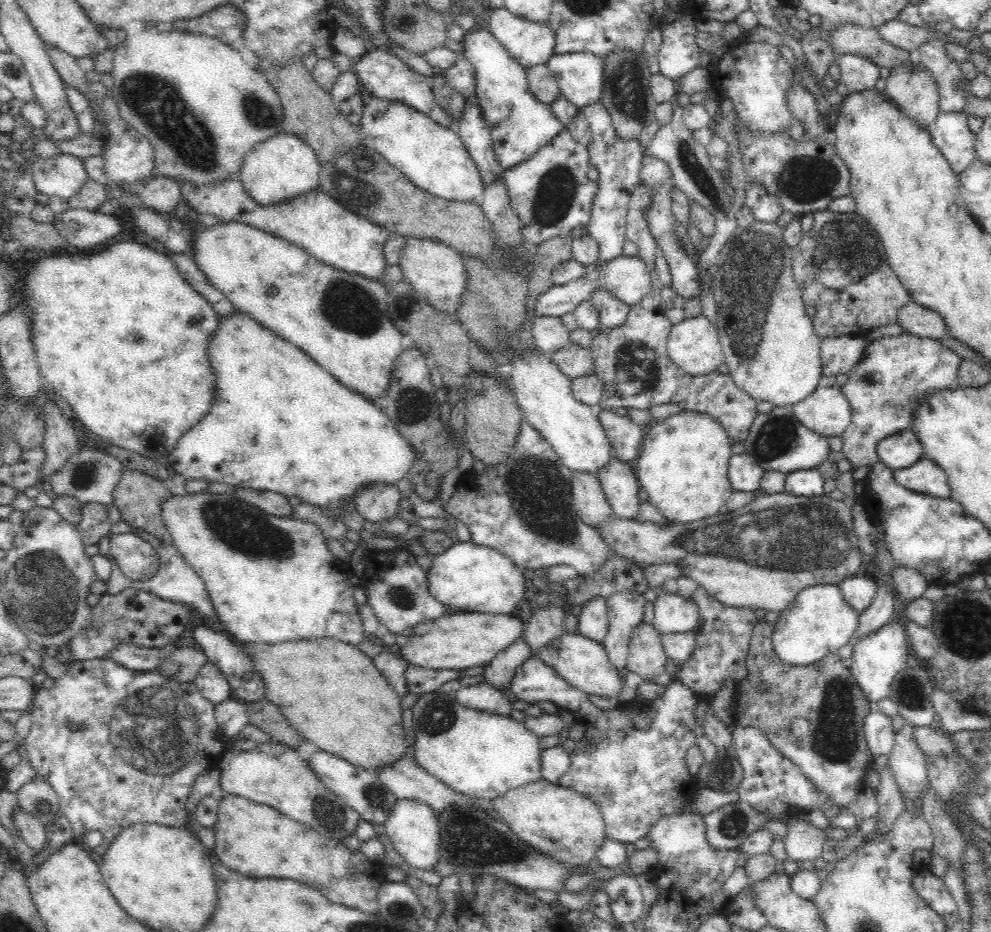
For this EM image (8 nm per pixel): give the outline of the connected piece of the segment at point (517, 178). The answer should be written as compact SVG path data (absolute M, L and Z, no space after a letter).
M564 129L531 158L503 170L510 206L520 221L520 232L526 244L535 247L545 240L568 235L574 228L588 224L597 192L597 182L590 182L587 176L590 166L587 148Z

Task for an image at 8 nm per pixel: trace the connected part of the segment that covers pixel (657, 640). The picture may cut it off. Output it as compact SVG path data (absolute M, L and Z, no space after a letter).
M642 622L632 630L628 649L628 670L639 675L643 681L650 681L666 672L668 657L662 638L650 624Z

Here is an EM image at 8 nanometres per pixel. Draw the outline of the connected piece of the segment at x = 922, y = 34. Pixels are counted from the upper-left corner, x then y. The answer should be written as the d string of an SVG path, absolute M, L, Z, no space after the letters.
M897 18L880 24L875 29L882 40L907 51L922 46L933 37L932 30L910 25Z

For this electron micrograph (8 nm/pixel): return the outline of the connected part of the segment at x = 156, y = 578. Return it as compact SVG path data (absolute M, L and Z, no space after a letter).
M120 521L118 524L111 525L110 532L108 532L107 538L103 538L98 542L99 553L107 556L110 560L113 560L113 556L109 554L109 539L117 534L136 534L142 539L148 541L154 551L158 553L159 556L159 569L152 578L146 580L132 580L129 579L116 564L114 564L111 570L110 578L108 579L108 594L118 594L121 590L125 588L136 588L138 590L144 590L144 592L152 593L156 595L157 598L161 600L168 600L170 602L182 603L187 605L189 608L193 608L196 612L200 613L204 618L207 618L210 622L220 623L218 615L216 615L216 609L214 609L214 604L212 604L212 599L210 599L209 592L206 590L204 581L196 574L196 571L182 558L180 551L170 542L162 542L160 539L154 537L152 533L148 533L142 529L135 529L130 525L126 524L124 521Z

